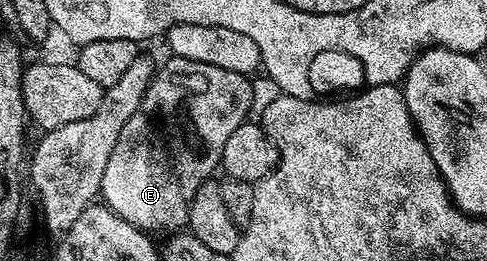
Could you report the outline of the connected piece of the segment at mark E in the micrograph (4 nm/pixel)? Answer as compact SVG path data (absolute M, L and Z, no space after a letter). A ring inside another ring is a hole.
M172 56L163 65L162 63L156 69L156 75L153 76L150 86L146 90L146 98L142 98L142 106L134 110L134 118L122 126L122 134L118 134L118 143L114 145L114 154L110 154L110 162L106 162L106 174L102 174L102 186L100 187L100 196L103 203L118 218L130 222L135 228L141 228L144 232L155 234L155 232L164 232L163 234L175 234L188 228L188 215L190 206L194 202L194 194L204 185L204 181L213 175L212 171L221 167L220 159L222 150L226 142L230 139L230 134L238 130L249 119L248 111L252 108L252 84L248 76L238 74L234 70L222 70L222 66L210 66L206 62L194 62L186 58Z

